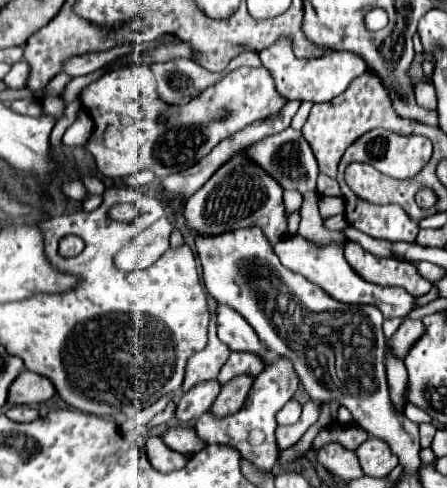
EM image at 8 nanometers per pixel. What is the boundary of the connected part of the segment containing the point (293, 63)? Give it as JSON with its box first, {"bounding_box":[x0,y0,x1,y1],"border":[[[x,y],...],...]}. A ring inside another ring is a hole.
{"bounding_box":[259,35,367,103],"border":[[[287,35],[279,37],[269,49],[261,51],[259,57],[263,65],[271,71],[275,85],[279,87],[279,93],[289,100],[299,99],[313,103],[330,101],[341,91],[345,91],[355,77],[367,71],[365,61],[349,51],[327,54],[320,60],[297,58],[293,53],[293,41]]]}

